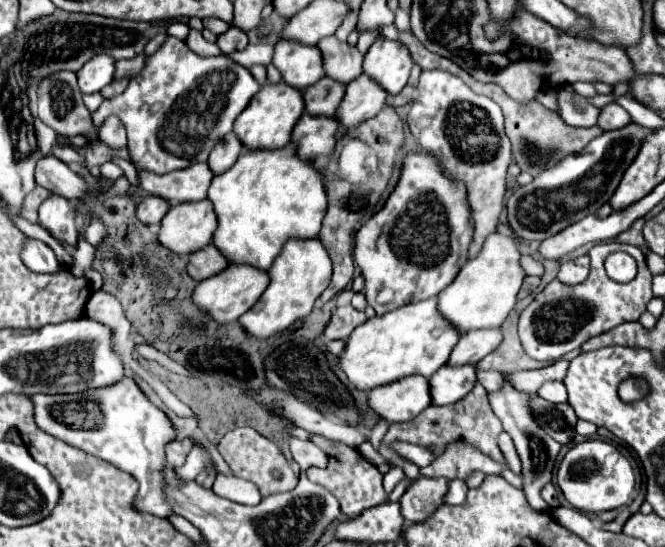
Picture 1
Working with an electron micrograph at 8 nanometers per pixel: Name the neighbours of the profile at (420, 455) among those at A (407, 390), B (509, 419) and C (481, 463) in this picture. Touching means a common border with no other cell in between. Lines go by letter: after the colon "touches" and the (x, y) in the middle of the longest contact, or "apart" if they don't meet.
A: apart
B: apart
C: touches (432, 461)

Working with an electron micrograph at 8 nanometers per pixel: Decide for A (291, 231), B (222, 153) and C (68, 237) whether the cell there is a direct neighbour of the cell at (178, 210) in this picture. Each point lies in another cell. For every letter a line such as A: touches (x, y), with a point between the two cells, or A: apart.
A: touches (215, 217)
B: apart
C: apart

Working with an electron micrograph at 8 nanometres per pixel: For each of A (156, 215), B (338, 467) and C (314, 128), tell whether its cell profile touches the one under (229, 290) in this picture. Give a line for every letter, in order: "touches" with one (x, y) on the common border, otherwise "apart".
A: apart
B: apart
C: apart

